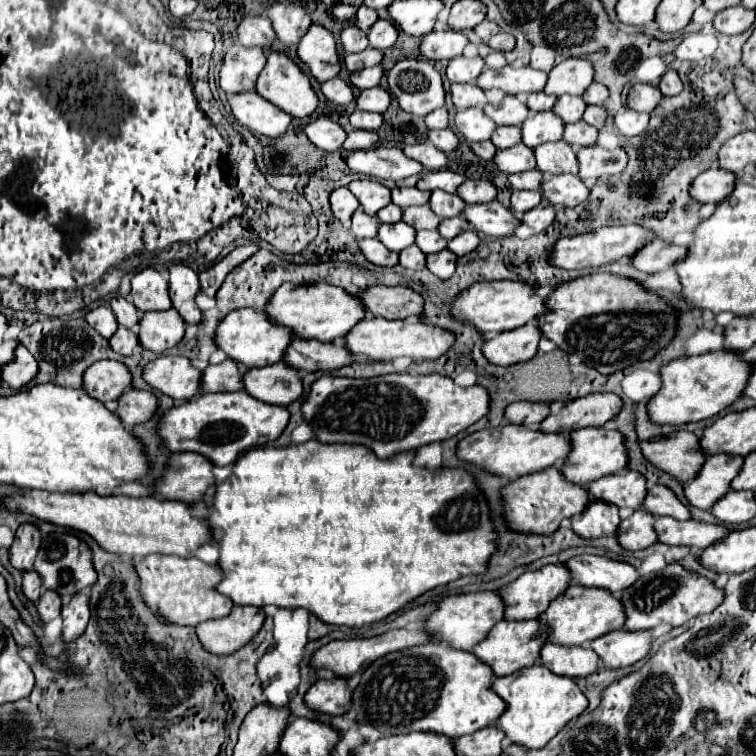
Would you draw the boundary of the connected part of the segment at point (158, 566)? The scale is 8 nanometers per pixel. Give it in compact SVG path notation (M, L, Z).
M150 554L142 560L136 560L134 570L140 578L138 592L144 604L164 624L196 626L210 618L228 616L228 612L232 610L232 600L220 596L214 590L214 586L220 582L220 568L216 568L216 564L204 564L198 558Z

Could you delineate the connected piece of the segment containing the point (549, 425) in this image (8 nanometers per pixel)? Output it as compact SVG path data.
M590 394L584 398L576 398L572 402L566 402L564 408L548 416L542 424L542 432L556 432L556 434L568 434L576 428L588 428L588 426L604 426L616 412L620 412L622 400L616 394Z

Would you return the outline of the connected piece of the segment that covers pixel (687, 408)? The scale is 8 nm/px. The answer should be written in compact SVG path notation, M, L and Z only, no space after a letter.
M724 350L670 360L666 366L660 368L660 390L646 404L648 418L652 424L660 426L678 426L712 418L740 398L752 370L752 364L746 362L742 356L732 356L732 352Z

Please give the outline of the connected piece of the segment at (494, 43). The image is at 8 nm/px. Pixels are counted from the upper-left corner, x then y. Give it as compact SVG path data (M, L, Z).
M500 32L496 36L492 36L488 42L486 42L492 50L500 50L500 52L506 52L506 50L512 50L516 40L512 34L506 34L506 32Z

